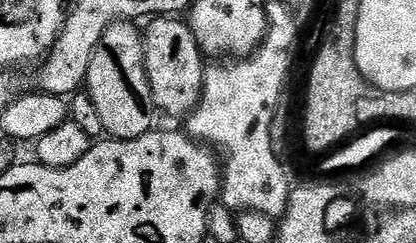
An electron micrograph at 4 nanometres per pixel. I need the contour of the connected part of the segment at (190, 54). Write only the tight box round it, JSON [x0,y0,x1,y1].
[145,17,205,117]

